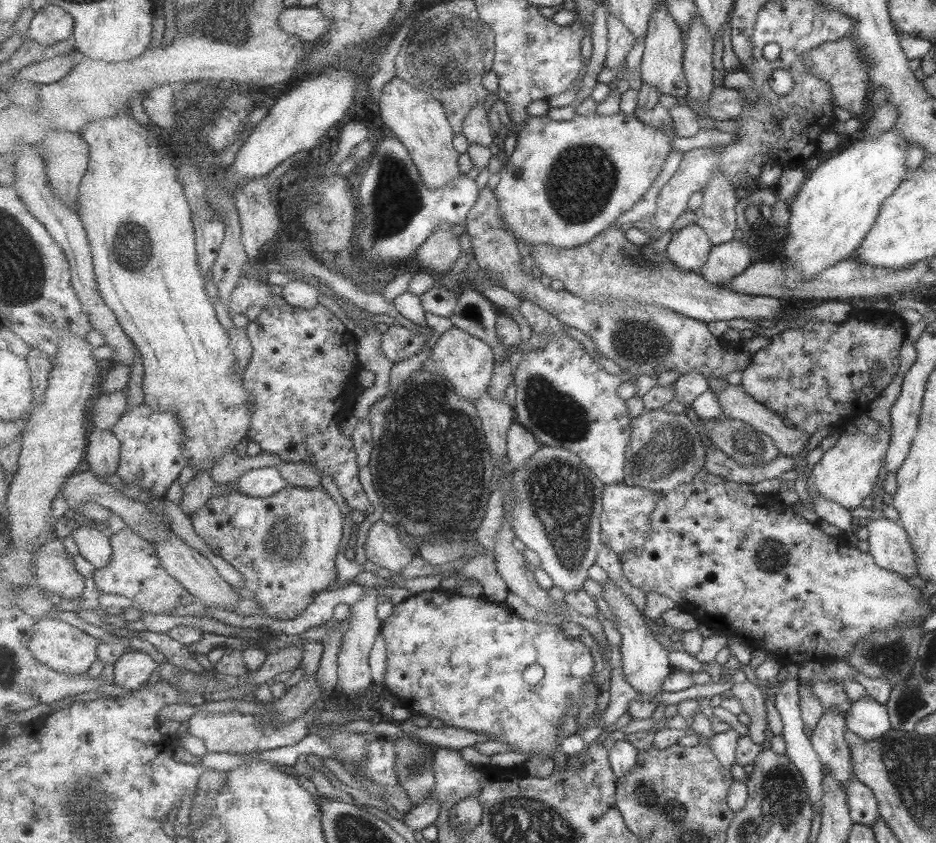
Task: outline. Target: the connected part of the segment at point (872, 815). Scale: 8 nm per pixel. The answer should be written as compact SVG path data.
M855 777L848 778L844 786L848 815L852 824L869 825L876 821L878 816L877 803L872 790L869 790Z

